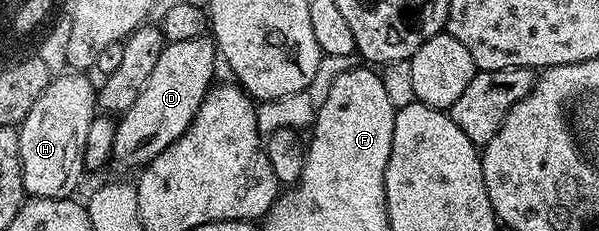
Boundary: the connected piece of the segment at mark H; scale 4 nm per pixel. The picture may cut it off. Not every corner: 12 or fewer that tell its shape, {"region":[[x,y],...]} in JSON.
{"region":[[49,79],[18,126],[29,197],[68,198],[86,176],[97,85]]}

